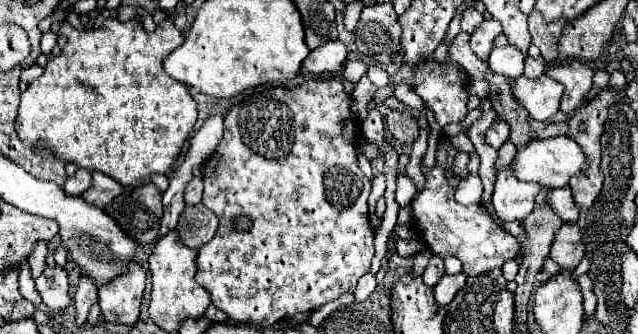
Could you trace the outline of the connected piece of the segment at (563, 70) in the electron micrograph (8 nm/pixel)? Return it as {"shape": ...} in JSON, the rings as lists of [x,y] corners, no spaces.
{"shape":[[[567,59],[561,65],[547,67],[545,71],[551,79],[563,83],[565,93],[561,97],[561,111],[571,115],[575,109],[583,105],[585,93],[591,89],[591,79],[593,79],[593,69],[587,67],[587,63],[577,61],[577,59]]]}

